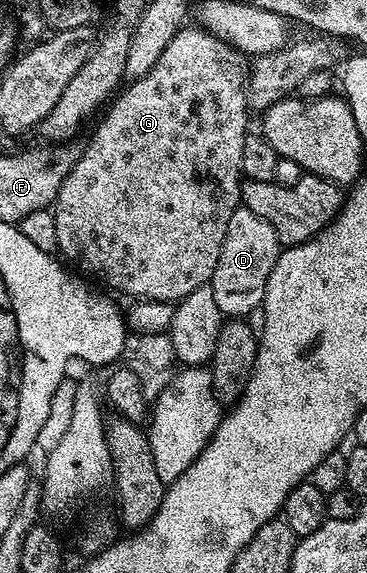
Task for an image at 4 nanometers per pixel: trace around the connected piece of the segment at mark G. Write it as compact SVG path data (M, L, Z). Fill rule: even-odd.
M184 27L175 33L169 47L161 51L161 59L153 63L150 71L139 80L130 82L106 106L105 112L98 118L100 121L95 134L88 139L87 146L85 144L82 146L77 163L61 183L61 191L53 209L57 219L59 253L68 262L76 261L81 268L88 269L97 280L104 281L109 288L135 297L131 299L178 303L193 291L197 291L197 287L210 285L211 276L217 267L217 259L221 259L221 243L225 243L225 231L229 228L229 215L233 215L233 211L241 205L241 182L244 180L241 167L241 147L249 132L249 126L247 126L249 61L238 49L211 36L206 29L194 28Z

